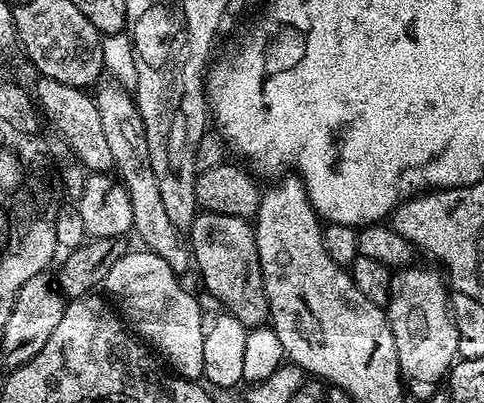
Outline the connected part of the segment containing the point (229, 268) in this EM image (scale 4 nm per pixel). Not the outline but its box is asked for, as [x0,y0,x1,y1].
[188,210,270,328]

